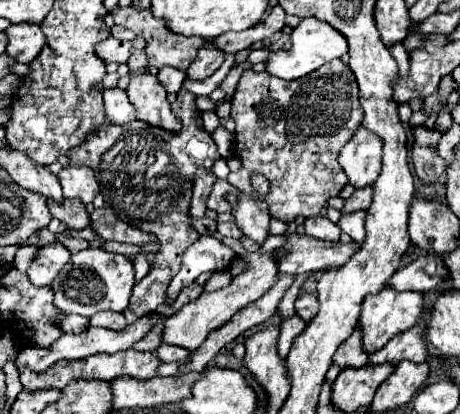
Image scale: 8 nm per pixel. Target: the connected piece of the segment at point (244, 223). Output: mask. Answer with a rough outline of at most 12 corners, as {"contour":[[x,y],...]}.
{"contour":[[239,193],[231,215],[243,235],[263,245],[271,215],[265,201]]}

